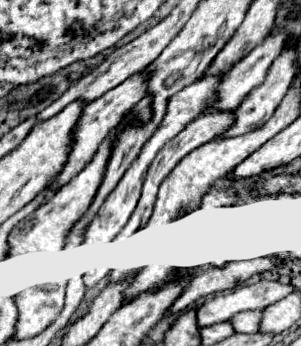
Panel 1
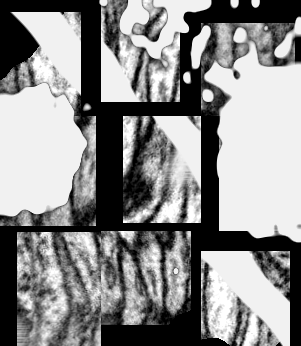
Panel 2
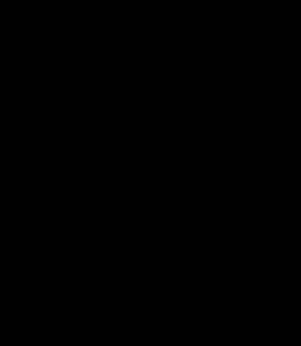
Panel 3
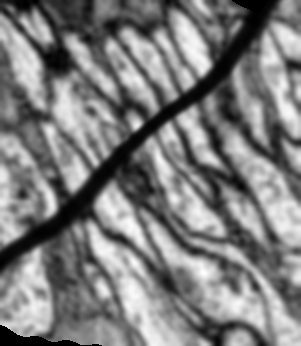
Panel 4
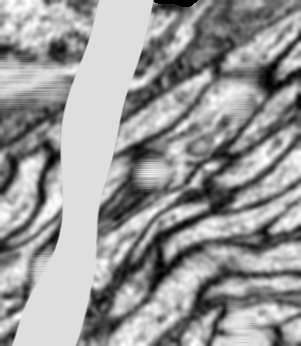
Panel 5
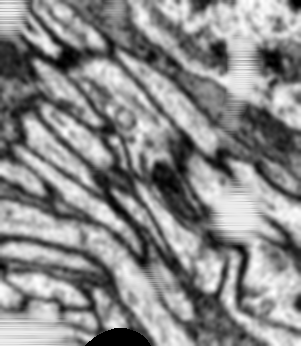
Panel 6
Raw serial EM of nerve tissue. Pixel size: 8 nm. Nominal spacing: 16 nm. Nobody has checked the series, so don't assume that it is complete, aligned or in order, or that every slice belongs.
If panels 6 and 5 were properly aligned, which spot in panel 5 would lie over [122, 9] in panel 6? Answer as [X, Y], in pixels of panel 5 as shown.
[201, 27]

